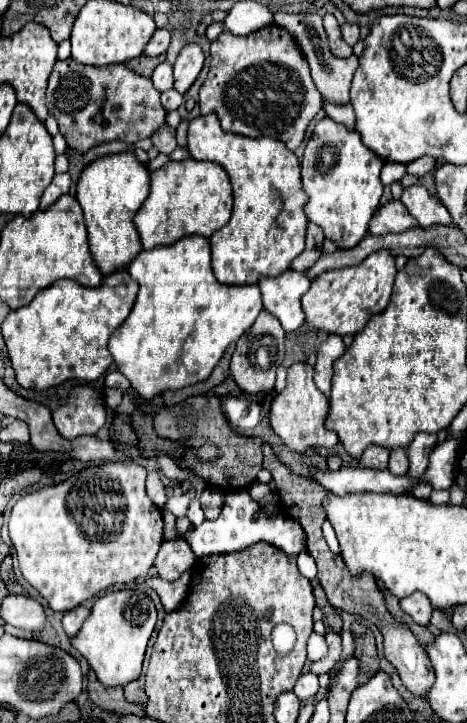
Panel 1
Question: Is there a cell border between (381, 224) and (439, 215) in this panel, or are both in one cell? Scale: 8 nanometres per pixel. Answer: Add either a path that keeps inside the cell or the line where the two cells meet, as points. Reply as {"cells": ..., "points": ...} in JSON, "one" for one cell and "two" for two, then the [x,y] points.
{"cells":"two","points":[[400,201],[405,205],[405,208],[407,208],[409,214],[413,216],[414,221],[416,221],[416,227]]}

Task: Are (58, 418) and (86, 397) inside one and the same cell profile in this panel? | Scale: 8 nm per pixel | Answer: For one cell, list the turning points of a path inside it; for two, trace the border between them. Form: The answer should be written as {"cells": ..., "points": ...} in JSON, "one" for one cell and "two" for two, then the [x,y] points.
{"cells":"one","points":[[71,405]]}

